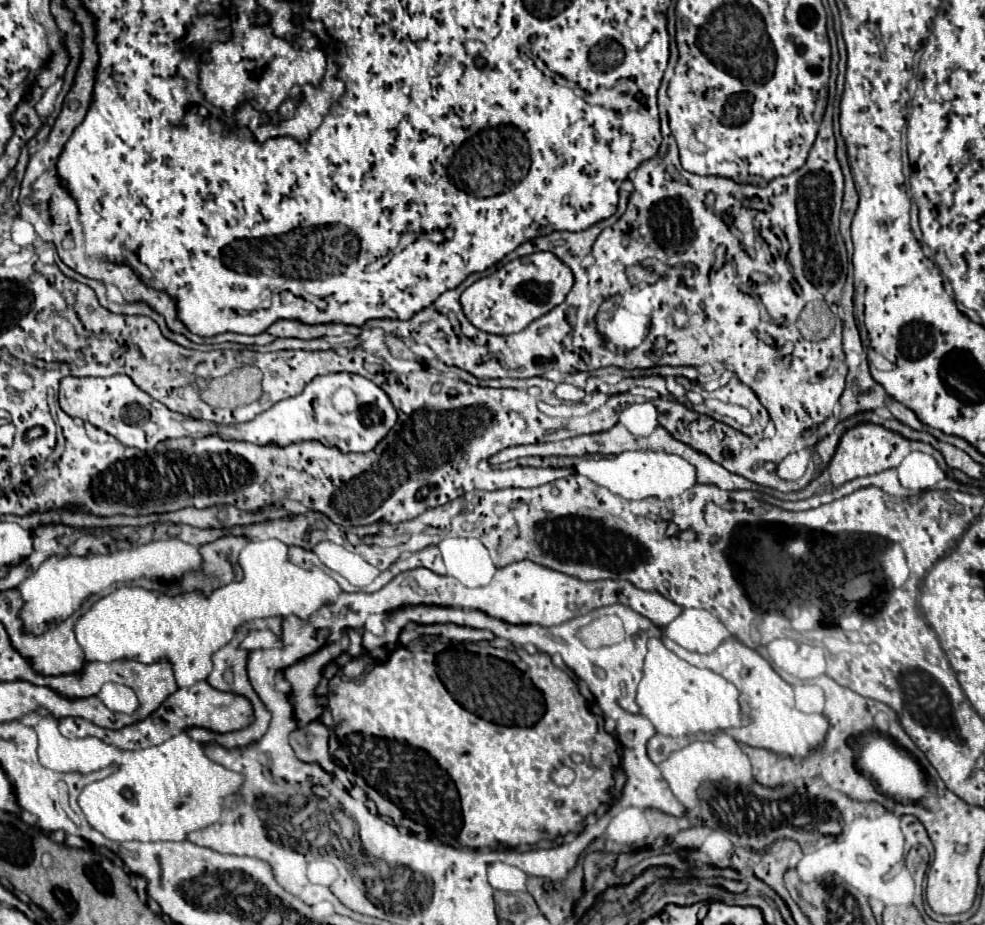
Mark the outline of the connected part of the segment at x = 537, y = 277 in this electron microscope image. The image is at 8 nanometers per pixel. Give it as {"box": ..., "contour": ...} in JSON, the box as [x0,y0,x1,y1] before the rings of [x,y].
{"box":[461,252,573,334],"contour":[[[535,252],[507,262],[491,276],[479,278],[461,294],[461,306],[467,320],[489,334],[521,332],[539,316],[559,306],[573,286],[571,270],[553,252]]]}

